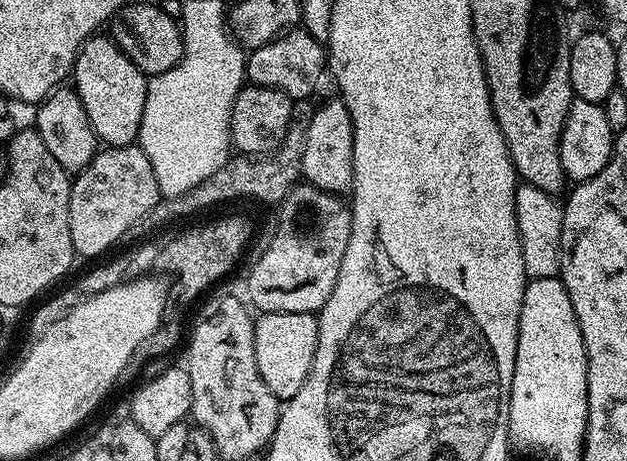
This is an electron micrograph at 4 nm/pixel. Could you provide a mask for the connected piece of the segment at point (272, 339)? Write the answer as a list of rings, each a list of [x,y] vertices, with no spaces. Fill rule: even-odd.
[[[262,312],[256,317],[253,333],[255,362],[259,362],[259,374],[263,374],[267,390],[271,390],[271,394],[275,394],[278,401],[290,400],[295,394],[299,394],[299,386],[307,382],[307,374],[311,374],[311,366],[315,362],[317,316],[312,312]]]

